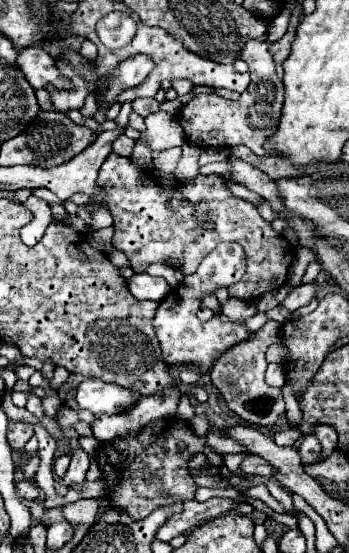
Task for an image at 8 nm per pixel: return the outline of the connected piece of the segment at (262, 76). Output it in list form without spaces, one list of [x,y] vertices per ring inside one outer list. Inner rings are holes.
[[[250,40],[244,46],[242,60],[250,66],[252,82],[246,92],[242,92],[240,100],[226,100],[216,94],[200,94],[194,96],[180,112],[178,120],[184,128],[186,140],[196,144],[198,148],[234,148],[234,146],[248,146],[254,154],[266,156],[268,150],[264,142],[276,132],[282,104],[284,104],[284,86],[282,80],[276,76],[276,62],[268,50],[266,42]]]

